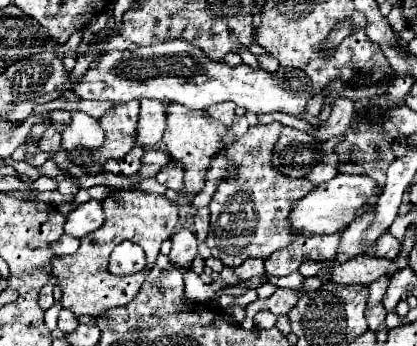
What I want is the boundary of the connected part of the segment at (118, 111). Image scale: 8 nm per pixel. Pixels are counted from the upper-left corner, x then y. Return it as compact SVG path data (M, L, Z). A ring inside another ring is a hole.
M128 101L122 105L114 105L98 119L100 127L106 133L106 141L100 149L90 149L92 165L84 167L84 173L102 173L108 159L122 159L134 147L134 125L138 123L138 109L138 101Z

